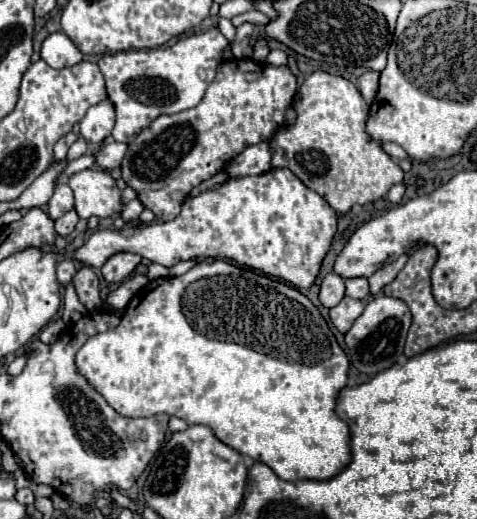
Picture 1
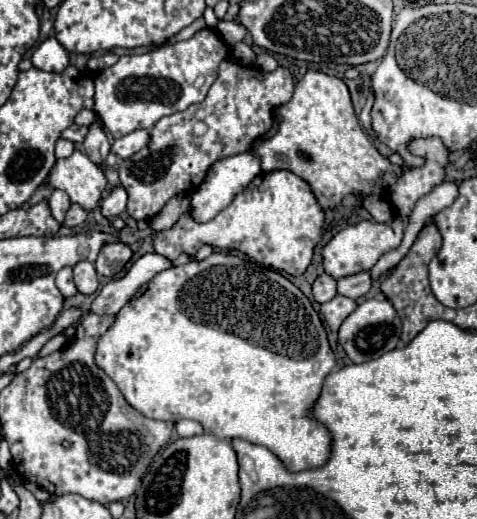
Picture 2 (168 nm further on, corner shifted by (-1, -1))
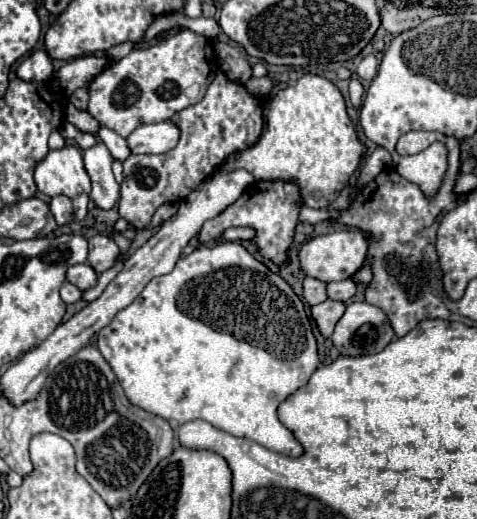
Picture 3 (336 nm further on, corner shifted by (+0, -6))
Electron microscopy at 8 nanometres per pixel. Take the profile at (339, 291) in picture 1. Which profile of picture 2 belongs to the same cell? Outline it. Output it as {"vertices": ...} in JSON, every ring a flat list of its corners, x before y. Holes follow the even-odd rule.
{"vertices":[[320,274,312,286,312,294,314,294,314,300,320,304,330,302,338,294,336,278,332,278,330,274]]}

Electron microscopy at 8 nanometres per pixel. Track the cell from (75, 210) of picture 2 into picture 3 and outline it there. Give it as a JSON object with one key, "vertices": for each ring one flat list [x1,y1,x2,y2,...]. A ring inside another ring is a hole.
{"vertices":[[77,195,73,199,73,211,75,211,75,219,81,221,87,213,87,203,89,203,89,195]]}

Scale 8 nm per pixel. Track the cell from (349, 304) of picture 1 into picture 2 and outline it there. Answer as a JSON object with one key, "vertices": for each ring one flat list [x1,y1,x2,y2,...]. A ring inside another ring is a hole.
{"vertices":[[336,296,330,302,324,302,320,312,324,314,324,320,328,322,328,326,332,330,338,330,344,322,344,318,348,318,348,314,352,314,352,310,356,310,356,300,346,298,346,296]]}

